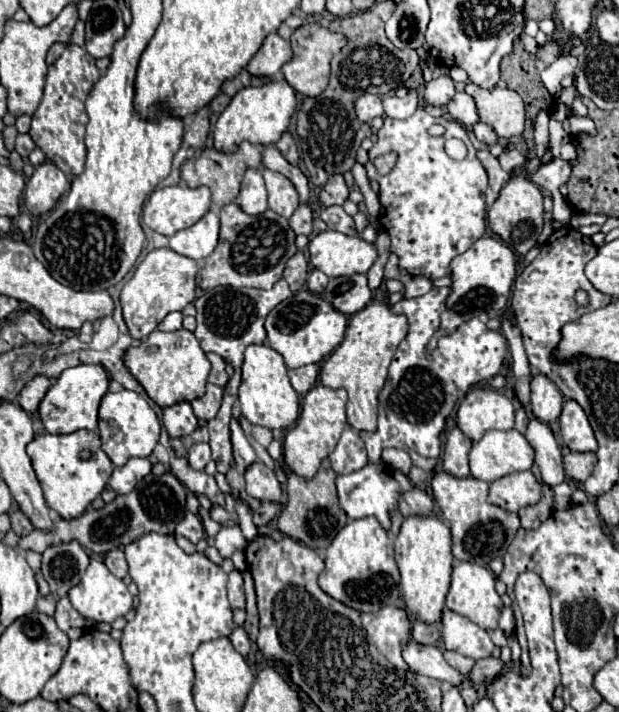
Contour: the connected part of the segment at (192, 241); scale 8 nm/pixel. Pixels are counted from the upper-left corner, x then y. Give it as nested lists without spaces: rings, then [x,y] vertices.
[[[209,210],[197,224],[179,230],[175,236],[171,236],[169,248],[187,258],[203,260],[215,250],[217,238],[219,238],[219,214]]]

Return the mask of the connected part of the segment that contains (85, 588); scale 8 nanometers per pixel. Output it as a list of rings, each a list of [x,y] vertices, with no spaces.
[[[91,560],[81,584],[69,590],[69,600],[83,618],[95,622],[113,622],[133,606],[127,584],[113,576],[101,560]]]

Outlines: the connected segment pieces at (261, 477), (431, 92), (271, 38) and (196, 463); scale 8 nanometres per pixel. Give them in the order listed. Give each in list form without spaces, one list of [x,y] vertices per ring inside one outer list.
[[[255,462],[247,468],[245,472],[245,490],[249,496],[263,500],[263,502],[277,502],[281,506],[285,506],[287,502],[287,492],[281,486],[281,482],[277,480],[277,474],[273,470],[269,470],[265,464]]]
[[[439,76],[425,84],[423,102],[427,106],[447,106],[453,94],[455,94],[455,82],[449,76]]]
[[[269,34],[259,52],[247,64],[247,72],[253,76],[275,76],[281,70],[281,66],[289,62],[289,58],[291,58],[289,42],[283,40],[279,34]]]
[[[193,444],[189,450],[189,464],[193,470],[203,470],[207,462],[211,460],[211,448],[209,444]]]

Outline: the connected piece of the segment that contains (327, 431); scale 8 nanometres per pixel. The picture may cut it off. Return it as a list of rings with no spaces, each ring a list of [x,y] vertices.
[[[321,384],[313,386],[303,398],[301,404],[301,416],[291,428],[283,440],[283,462],[285,470],[301,476],[301,478],[313,478],[321,466],[321,460],[327,458],[337,444],[337,438],[341,436],[347,418],[345,418],[345,404],[347,404],[347,394],[345,390],[331,390]]]

